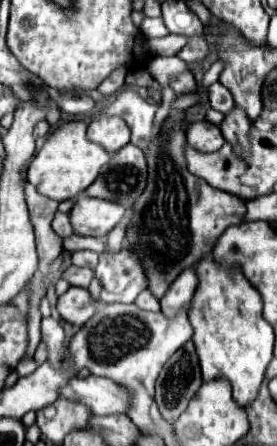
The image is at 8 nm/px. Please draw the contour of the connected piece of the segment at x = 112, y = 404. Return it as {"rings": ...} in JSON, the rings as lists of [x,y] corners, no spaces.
{"rings":[[[73,375],[69,379],[69,383],[61,389],[61,397],[85,403],[93,411],[93,415],[117,415],[117,413],[125,413],[127,415],[127,411],[131,407],[131,393],[127,391],[127,387],[121,387],[121,385],[117,385],[115,381],[111,381],[107,377],[85,377],[85,379],[79,379],[79,377]]]}

